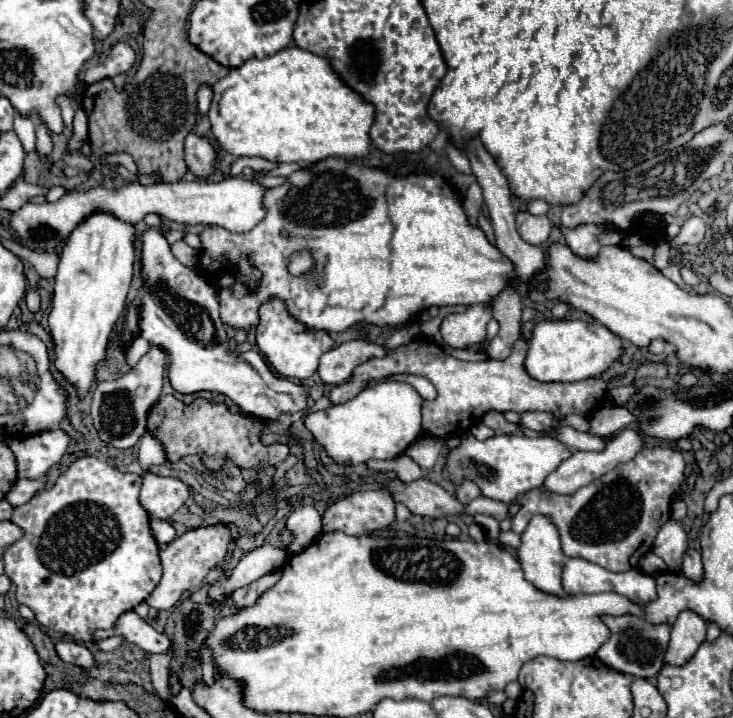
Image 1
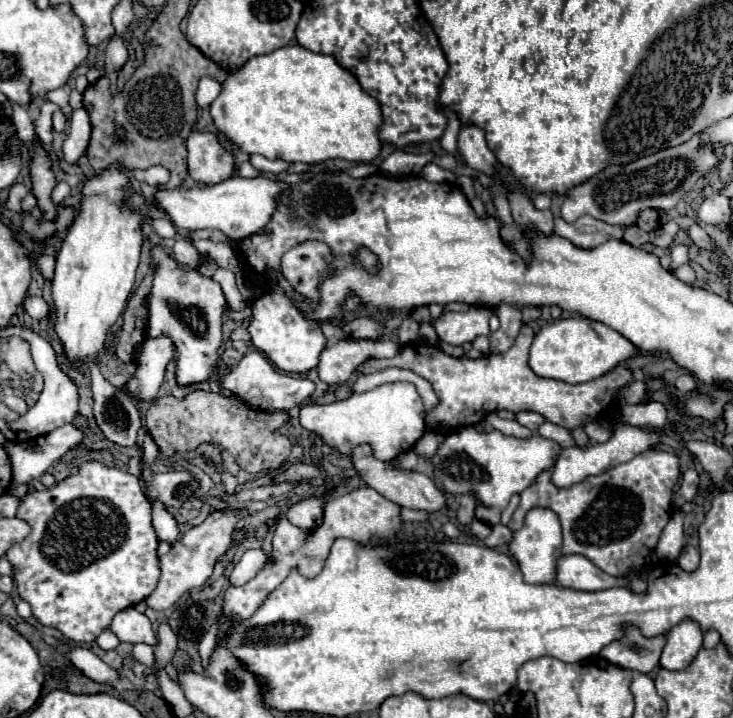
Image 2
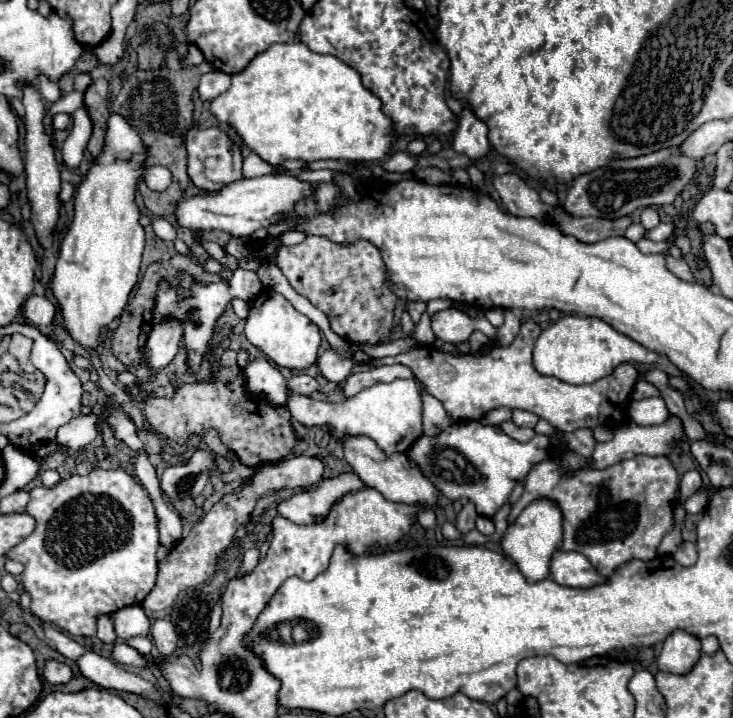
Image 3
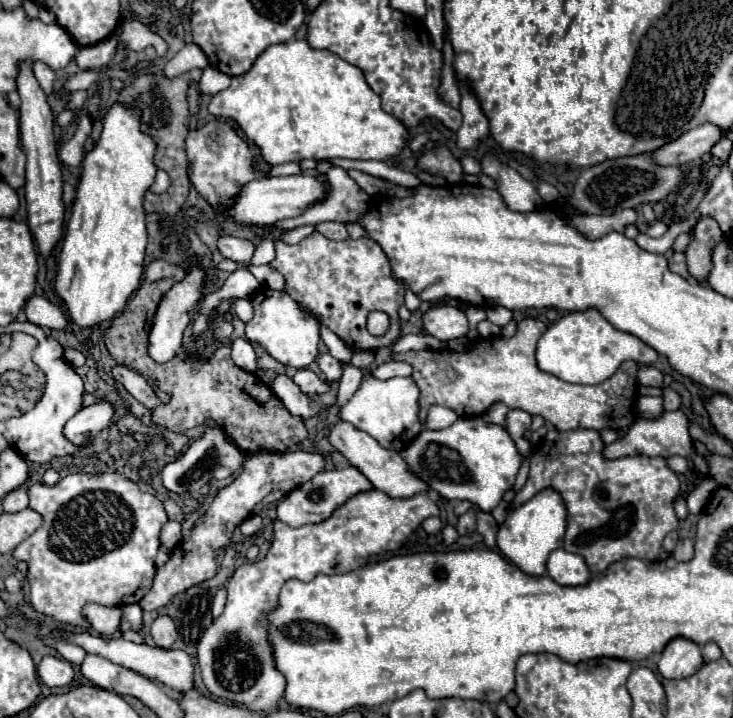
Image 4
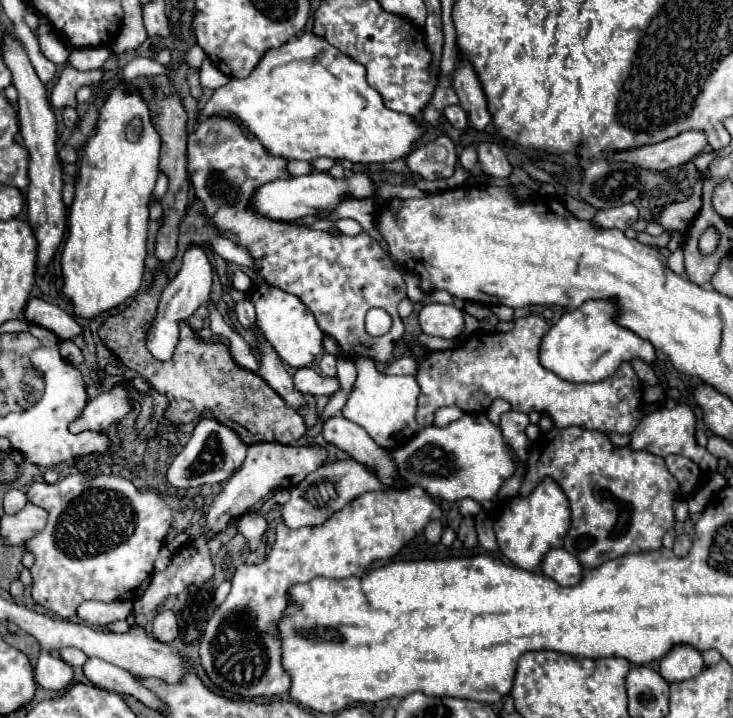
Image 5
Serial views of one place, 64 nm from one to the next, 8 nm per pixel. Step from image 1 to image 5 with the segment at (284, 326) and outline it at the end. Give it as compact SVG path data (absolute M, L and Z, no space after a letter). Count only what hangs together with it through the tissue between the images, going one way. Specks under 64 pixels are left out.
M266 282L256 284L256 288L248 294L252 304L256 306L256 324L264 338L274 346L280 360L292 368L304 368L306 364L312 364L312 360L324 352L324 334L318 328L312 312L304 306L304 302L288 294L276 286L270 286Z

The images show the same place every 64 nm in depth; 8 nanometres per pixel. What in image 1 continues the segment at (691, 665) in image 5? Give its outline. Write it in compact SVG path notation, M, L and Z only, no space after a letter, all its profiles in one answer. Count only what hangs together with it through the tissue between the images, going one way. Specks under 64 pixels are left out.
M682 612L672 624L672 636L664 654L664 662L672 666L684 666L696 654L696 648L700 648L704 638L706 622L694 612Z

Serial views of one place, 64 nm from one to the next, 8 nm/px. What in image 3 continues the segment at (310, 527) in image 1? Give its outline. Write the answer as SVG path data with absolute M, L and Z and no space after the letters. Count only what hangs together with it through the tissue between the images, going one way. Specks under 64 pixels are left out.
M342 472L338 476L332 476L332 478L322 478L316 488L308 488L308 490L302 490L302 494L294 494L292 498L284 500L278 504L278 514L282 518L288 518L290 522L294 524L316 524L320 520L324 520L330 512L330 508L340 502L348 492L356 492L356 490L362 490L364 488L364 482L360 480L360 476L356 476L354 472Z

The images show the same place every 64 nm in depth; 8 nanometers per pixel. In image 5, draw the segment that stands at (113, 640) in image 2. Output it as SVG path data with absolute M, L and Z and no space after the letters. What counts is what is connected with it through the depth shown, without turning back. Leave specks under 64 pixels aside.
M95 600L84 601L77 610L78 617L90 626L106 626L112 620L127 619L132 612L130 600L114 600L114 602L101 602Z

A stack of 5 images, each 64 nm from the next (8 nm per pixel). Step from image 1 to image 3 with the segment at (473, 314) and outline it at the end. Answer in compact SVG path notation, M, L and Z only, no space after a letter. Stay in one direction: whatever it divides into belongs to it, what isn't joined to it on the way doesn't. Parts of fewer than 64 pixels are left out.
M456 308L440 310L432 316L432 332L438 340L446 340L446 342L452 342L452 344L468 340L472 330L480 330L488 338L494 338L496 328L484 318L482 310L478 310L478 312L480 312L480 316L472 320L466 312L456 310Z

